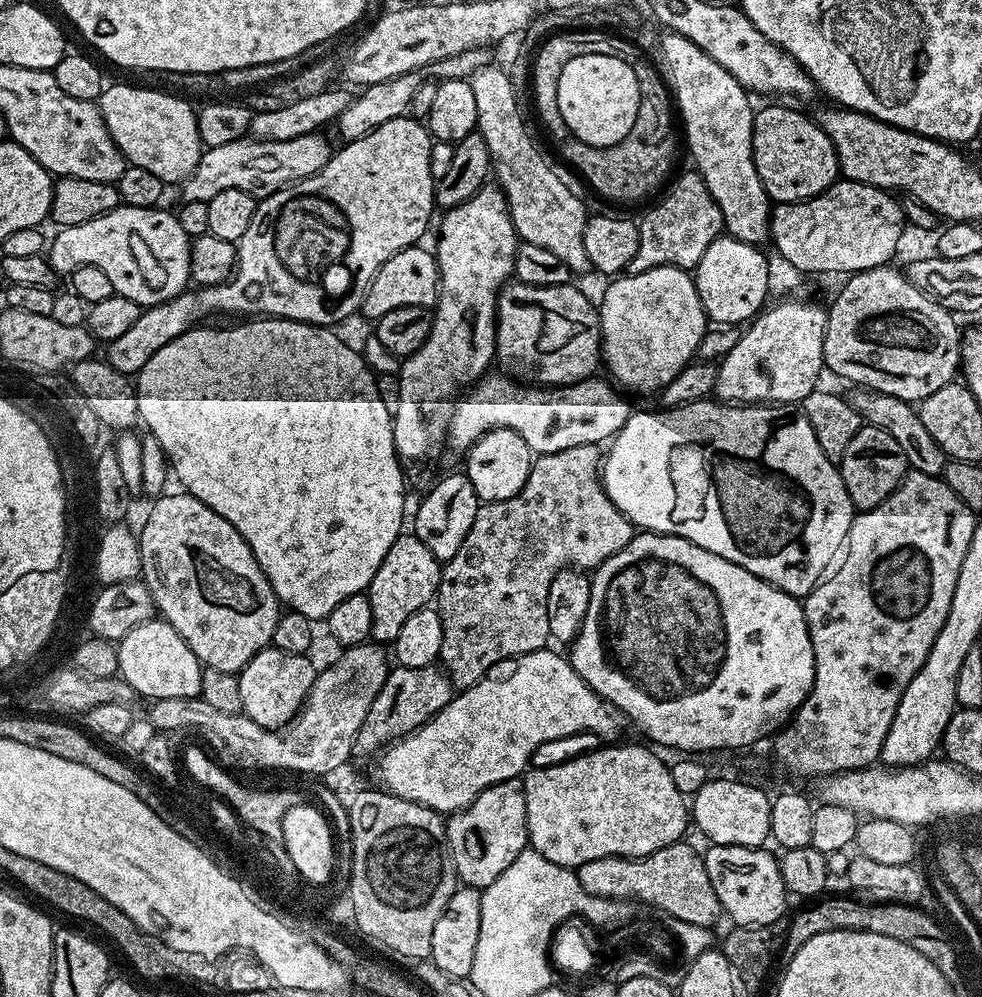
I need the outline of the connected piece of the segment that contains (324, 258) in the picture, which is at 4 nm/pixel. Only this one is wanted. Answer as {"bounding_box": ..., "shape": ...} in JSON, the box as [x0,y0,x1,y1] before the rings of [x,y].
{"bounding_box":[106,114,434,377],"shape":[[[405,114],[390,122],[382,122],[382,126],[378,126],[362,138],[347,141],[343,146],[340,146],[344,148],[337,147],[333,151],[332,157],[326,162],[326,166],[322,166],[322,170],[318,170],[314,175],[307,176],[305,180],[298,180],[294,184],[280,188],[274,194],[263,197],[256,205],[250,226],[246,226],[246,234],[242,234],[242,238],[236,244],[236,270],[228,279],[228,283],[215,284],[209,288],[197,287],[195,290],[185,290],[179,296],[175,296],[173,300],[167,300],[165,304],[145,307],[141,311],[138,322],[134,322],[134,326],[130,326],[130,330],[125,330],[119,338],[107,341],[106,359],[108,364],[114,366],[114,370],[118,370],[123,376],[135,377],[142,370],[142,366],[146,366],[146,362],[150,362],[150,358],[154,358],[154,354],[158,354],[158,350],[162,350],[162,346],[166,346],[166,342],[178,338],[183,332],[199,325],[205,321],[202,319],[214,315],[215,312],[241,312],[244,315],[241,317],[244,318],[300,320],[303,324],[319,324],[321,326],[340,326],[336,324],[350,319],[352,315],[355,317],[362,306],[366,290],[372,279],[378,274],[378,270],[386,261],[394,258],[394,254],[398,254],[404,248],[413,247],[419,241],[416,239],[428,228],[428,219],[432,216],[432,208],[434,209],[434,181],[430,170],[430,150],[433,143],[434,137],[427,127],[419,119]]]}

